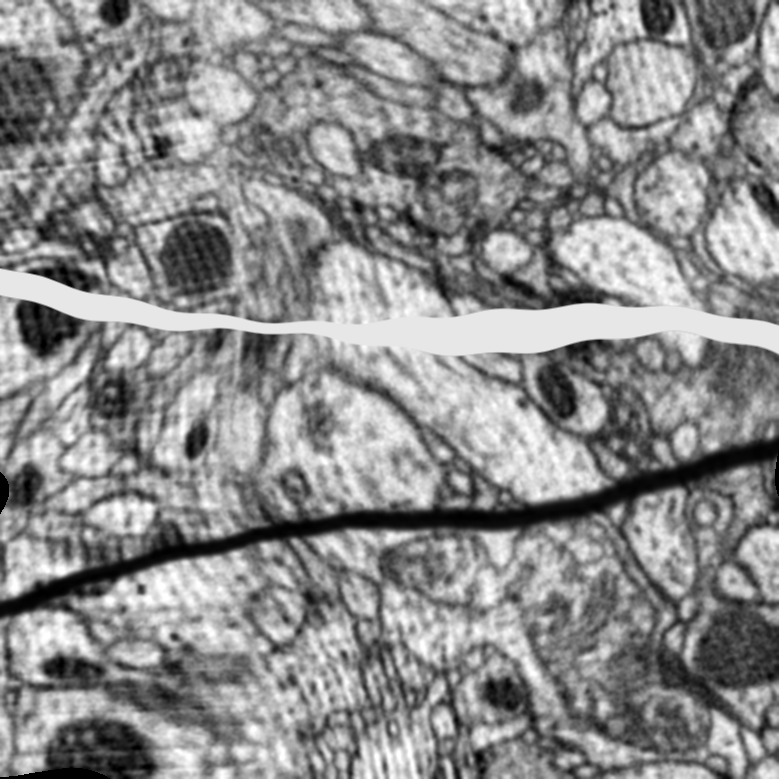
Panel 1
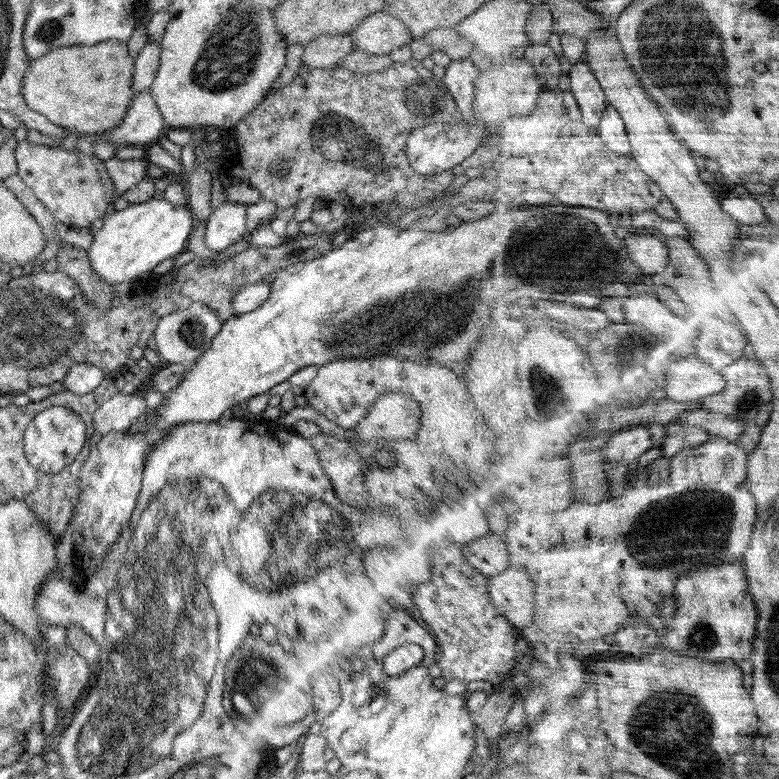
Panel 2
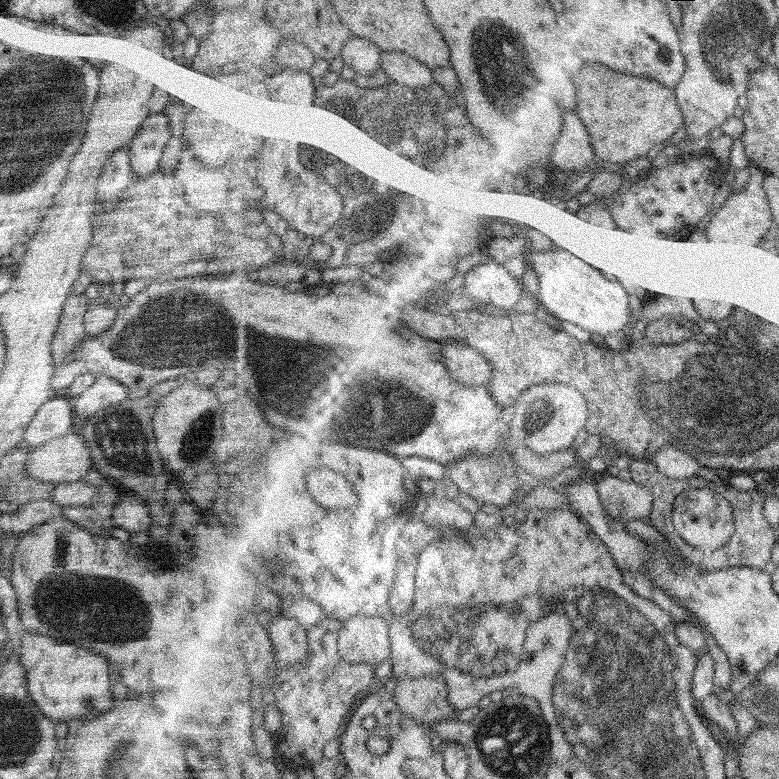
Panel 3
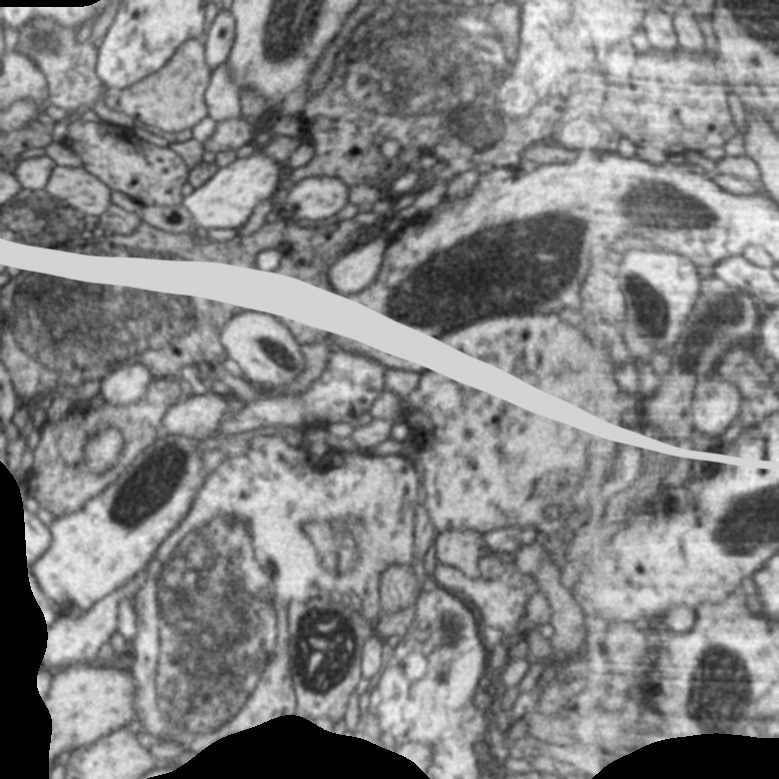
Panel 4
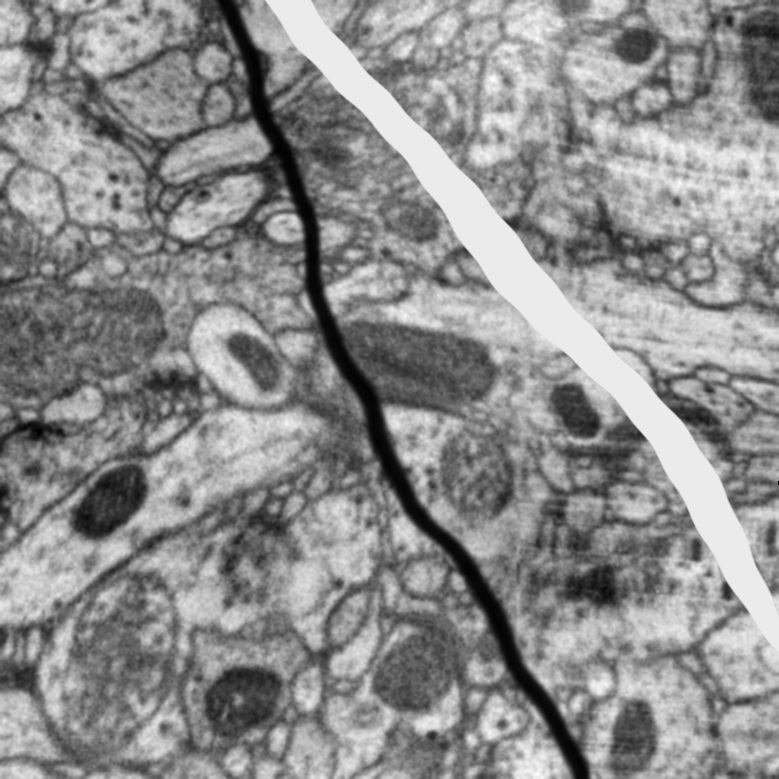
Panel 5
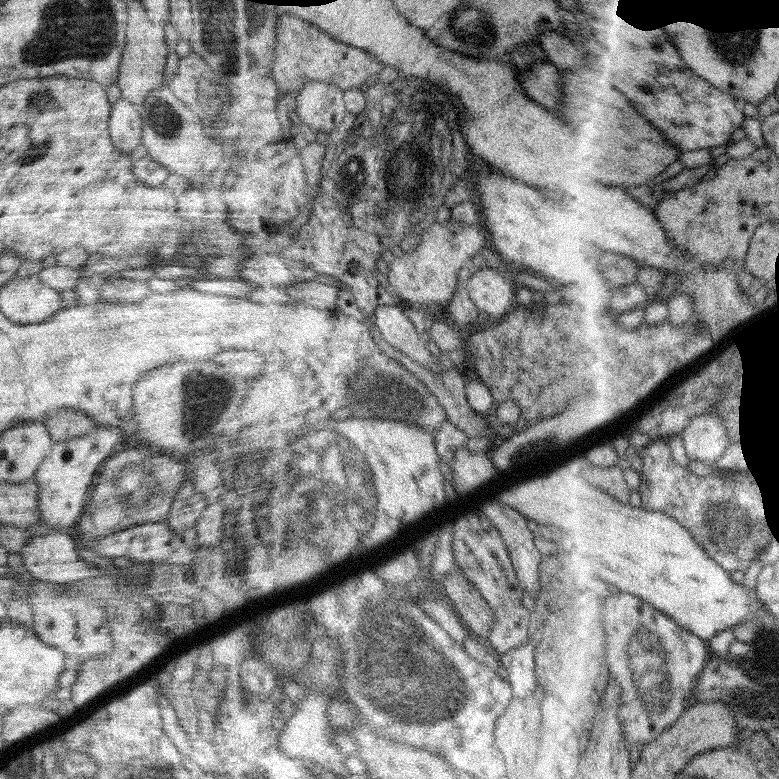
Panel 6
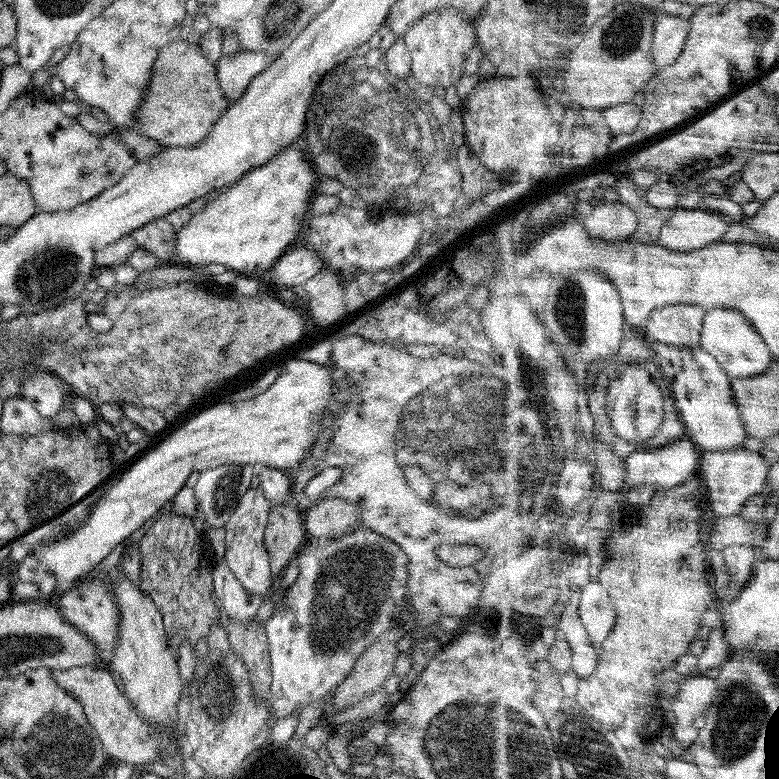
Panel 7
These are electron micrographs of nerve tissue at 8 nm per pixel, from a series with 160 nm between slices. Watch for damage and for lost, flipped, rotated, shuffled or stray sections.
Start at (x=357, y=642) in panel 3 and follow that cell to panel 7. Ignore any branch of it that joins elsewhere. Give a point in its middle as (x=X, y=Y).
(x=334, y=517)

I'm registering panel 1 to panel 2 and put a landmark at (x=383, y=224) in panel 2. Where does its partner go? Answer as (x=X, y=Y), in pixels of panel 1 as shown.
(x=337, y=226)

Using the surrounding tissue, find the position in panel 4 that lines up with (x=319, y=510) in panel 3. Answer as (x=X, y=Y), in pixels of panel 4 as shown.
(x=506, y=420)

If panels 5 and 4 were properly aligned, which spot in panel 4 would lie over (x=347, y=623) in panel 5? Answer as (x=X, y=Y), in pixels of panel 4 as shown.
(x=394, y=577)

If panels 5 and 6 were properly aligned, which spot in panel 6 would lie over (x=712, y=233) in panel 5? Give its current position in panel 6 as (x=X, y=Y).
(x=53, y=253)

